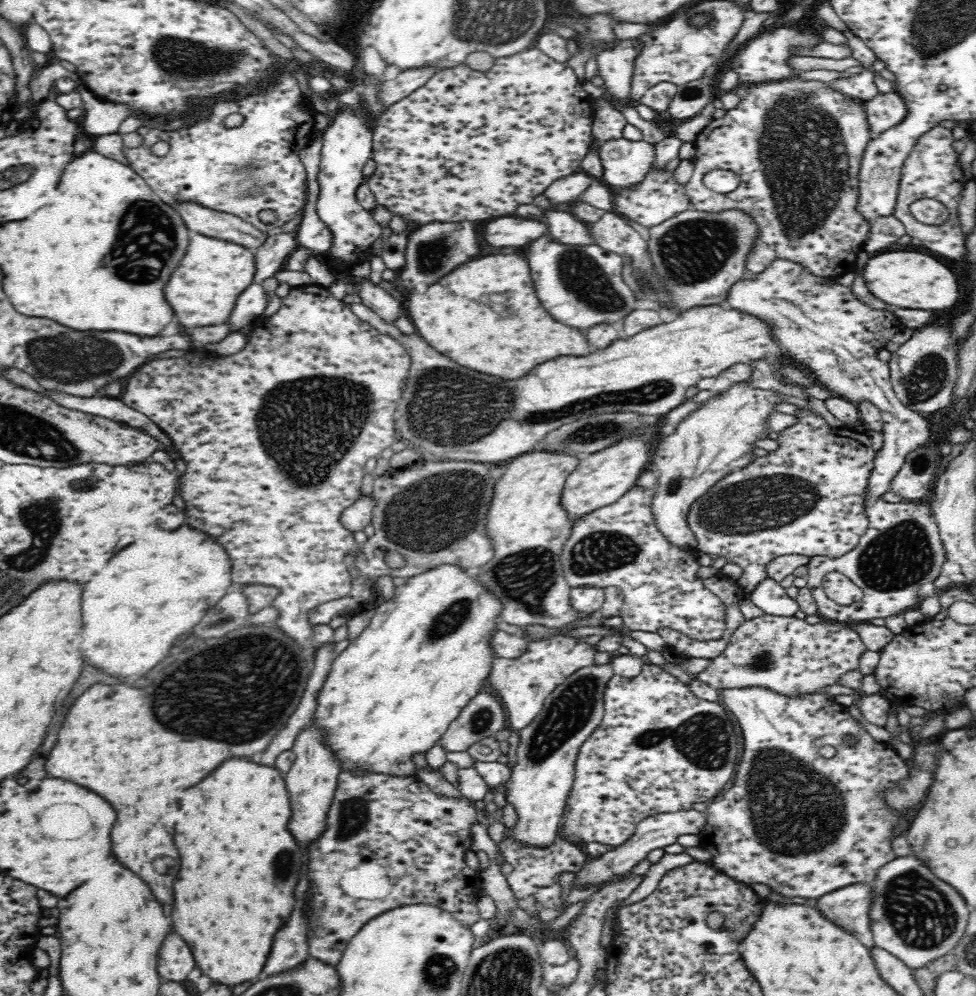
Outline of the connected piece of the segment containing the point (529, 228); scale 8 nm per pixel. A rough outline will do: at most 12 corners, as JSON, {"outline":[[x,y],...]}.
{"outline":[[498,218],[482,228],[492,248],[524,246],[548,229],[522,218]]}

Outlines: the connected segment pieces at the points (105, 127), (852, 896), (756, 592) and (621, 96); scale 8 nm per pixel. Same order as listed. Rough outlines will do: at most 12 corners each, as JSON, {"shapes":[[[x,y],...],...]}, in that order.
{"shapes":[[[81,82],[80,124],[85,139],[118,133],[130,116],[126,104],[100,100]],[[856,882],[817,900],[828,919],[873,950],[873,884]],[[766,577],[747,592],[765,614],[794,615],[796,599]],[[620,40],[596,57],[607,94],[622,106],[631,94],[639,42]]]}

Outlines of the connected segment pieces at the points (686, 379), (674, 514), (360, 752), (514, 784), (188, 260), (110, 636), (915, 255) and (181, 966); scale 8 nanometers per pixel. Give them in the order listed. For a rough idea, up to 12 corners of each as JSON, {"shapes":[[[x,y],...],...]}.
{"shapes":[[[365,304],[410,355],[395,432],[500,462],[602,412],[666,415],[736,364],[781,367],[772,323],[683,310],[506,380]],[[734,383],[653,451],[663,537],[698,551],[692,504],[752,462],[777,393]],[[415,574],[332,664],[344,769],[410,776],[492,672],[505,604]],[[610,662],[578,668],[518,732],[517,842],[554,844]],[[194,234],[166,298],[186,326],[228,321],[256,255]],[[188,523],[84,583],[82,652],[144,674],[228,594]],[[886,252],[866,282],[888,305],[932,312],[960,300],[958,274],[924,252]],[[170,934],[158,956],[166,980],[186,980],[194,970],[192,952]]]}

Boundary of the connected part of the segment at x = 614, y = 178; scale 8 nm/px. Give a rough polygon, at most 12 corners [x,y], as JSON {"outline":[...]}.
{"outline":[[612,138],[600,145],[599,180],[638,184],[655,161],[654,144]]}

